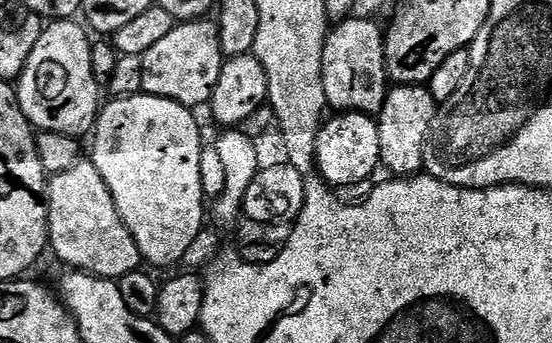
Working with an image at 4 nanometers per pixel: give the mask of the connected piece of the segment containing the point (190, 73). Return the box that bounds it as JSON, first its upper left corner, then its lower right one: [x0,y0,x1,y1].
[142,19,223,107]

